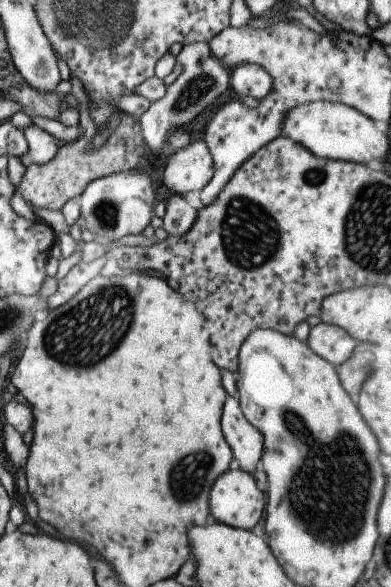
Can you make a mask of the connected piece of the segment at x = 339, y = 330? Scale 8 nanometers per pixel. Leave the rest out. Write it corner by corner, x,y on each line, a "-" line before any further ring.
324,321
310,328
307,343
314,352
319,353
337,368
352,358
358,345
356,338
345,328

